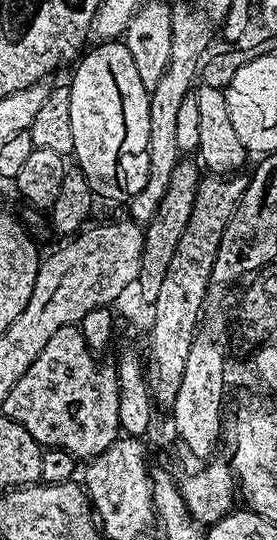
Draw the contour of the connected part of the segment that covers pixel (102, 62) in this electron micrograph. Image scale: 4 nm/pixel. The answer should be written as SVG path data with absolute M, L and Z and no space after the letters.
M102 42L97 46L77 61L78 69L68 81L72 98L72 156L78 159L77 171L84 174L95 197L114 200L118 196L118 163L125 156L141 157L148 146L150 94L140 82L125 43Z

